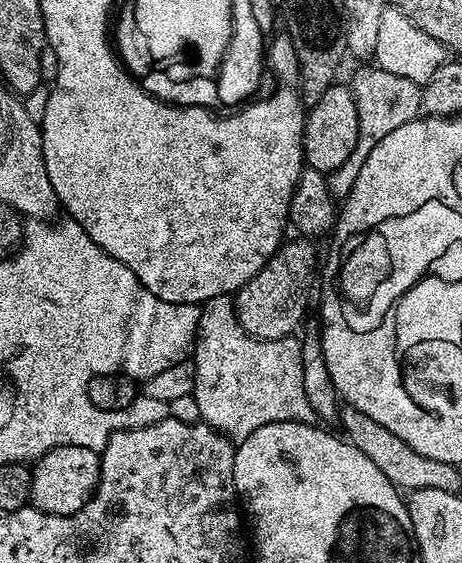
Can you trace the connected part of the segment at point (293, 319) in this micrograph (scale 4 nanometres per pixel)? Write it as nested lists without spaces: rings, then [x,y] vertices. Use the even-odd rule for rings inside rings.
[[[288,238],[275,255],[234,296],[240,325],[258,339],[286,339],[296,334],[311,299],[311,282],[317,279],[315,247],[310,238]]]

